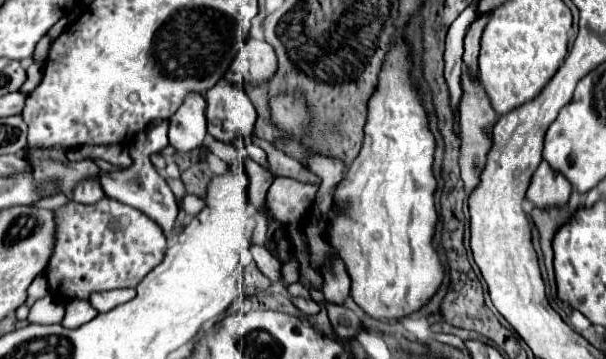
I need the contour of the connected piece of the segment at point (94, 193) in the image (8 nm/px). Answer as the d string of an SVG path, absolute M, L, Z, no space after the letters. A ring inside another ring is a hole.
M93 181L81 183L81 185L77 187L77 191L73 191L73 201L83 203L83 205L93 205L93 203L101 201L103 197L105 197L105 193L101 191L99 183L93 183Z

